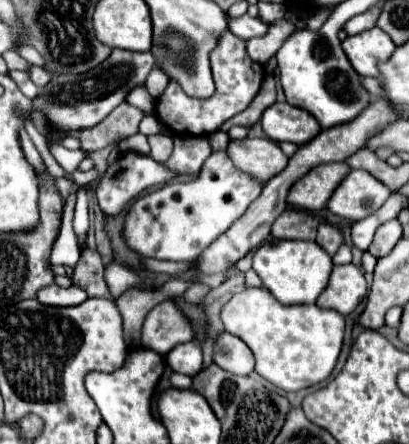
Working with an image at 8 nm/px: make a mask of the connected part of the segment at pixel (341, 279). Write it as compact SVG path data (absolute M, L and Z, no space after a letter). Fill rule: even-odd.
M335 265L329 277L329 285L319 295L317 305L325 309L339 311L341 315L349 315L361 299L367 295L367 281L355 265Z

